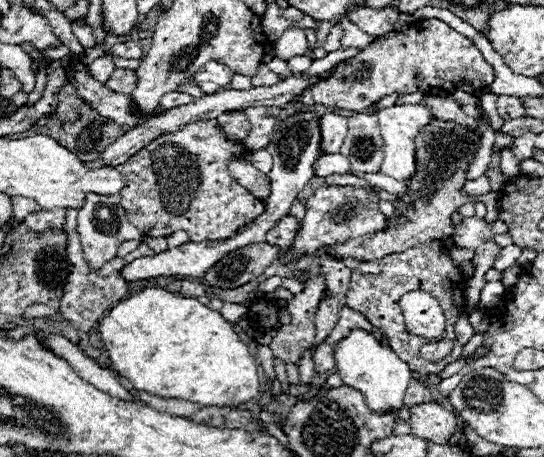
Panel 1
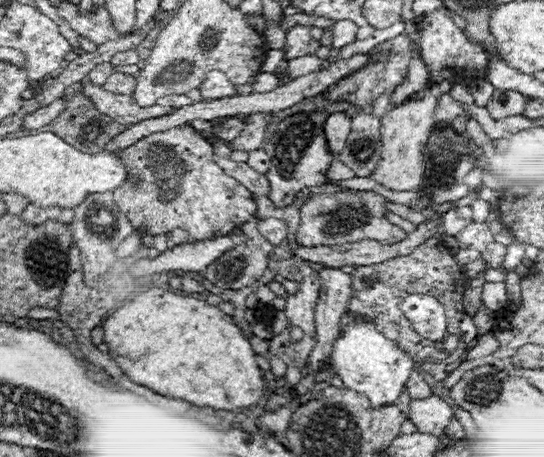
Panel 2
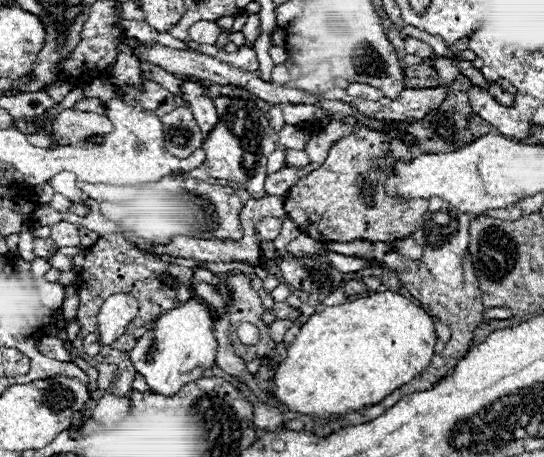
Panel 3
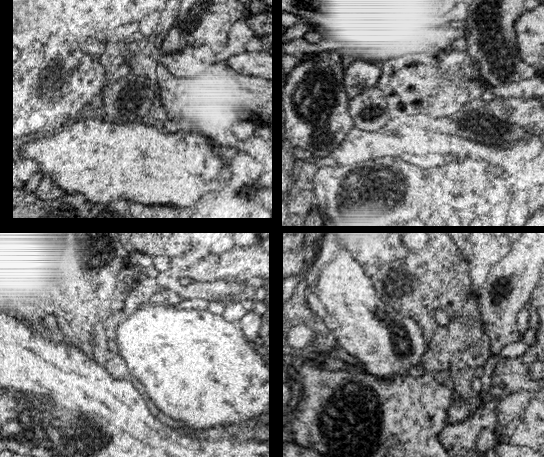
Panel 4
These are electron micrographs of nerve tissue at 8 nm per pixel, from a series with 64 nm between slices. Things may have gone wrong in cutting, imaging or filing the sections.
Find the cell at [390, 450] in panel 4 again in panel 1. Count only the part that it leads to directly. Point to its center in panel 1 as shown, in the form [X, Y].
[334, 433]

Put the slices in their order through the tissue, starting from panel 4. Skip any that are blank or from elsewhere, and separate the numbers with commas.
4, 3, 2, 1

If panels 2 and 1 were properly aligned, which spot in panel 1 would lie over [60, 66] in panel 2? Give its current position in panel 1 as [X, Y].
[58, 64]

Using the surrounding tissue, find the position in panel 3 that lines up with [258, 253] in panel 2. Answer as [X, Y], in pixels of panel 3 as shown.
[284, 254]

